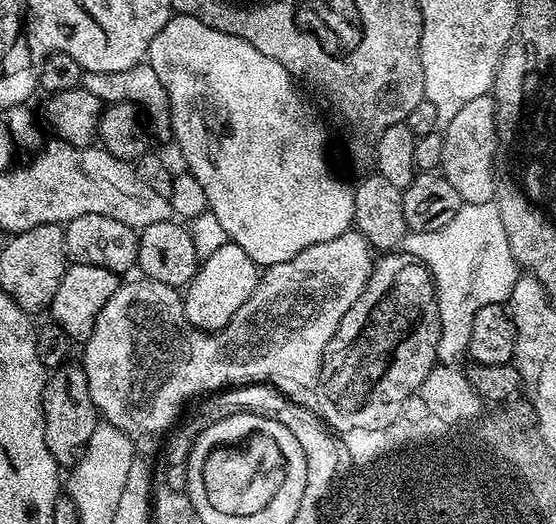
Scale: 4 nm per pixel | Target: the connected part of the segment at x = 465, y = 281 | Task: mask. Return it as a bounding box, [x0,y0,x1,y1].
[402,203,520,365]

